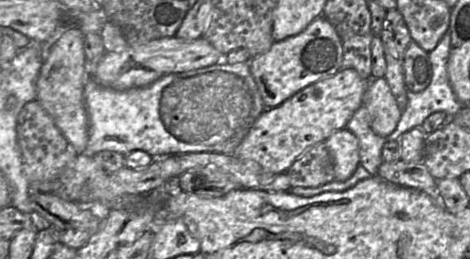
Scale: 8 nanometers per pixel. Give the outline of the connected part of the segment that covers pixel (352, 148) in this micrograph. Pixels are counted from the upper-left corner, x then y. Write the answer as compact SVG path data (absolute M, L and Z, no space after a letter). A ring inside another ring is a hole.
M343 128L331 134L324 143L333 161L335 180L350 178L360 163L357 137Z

